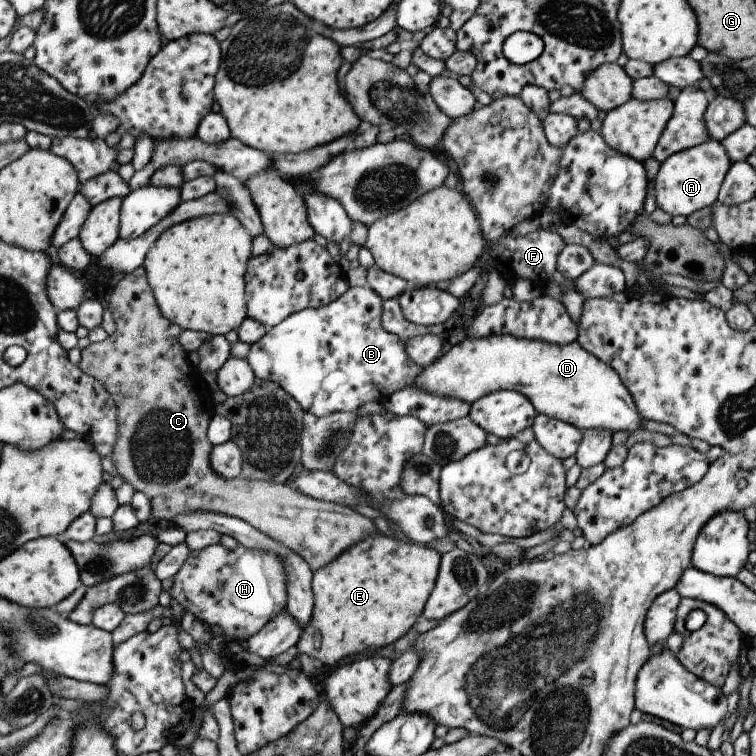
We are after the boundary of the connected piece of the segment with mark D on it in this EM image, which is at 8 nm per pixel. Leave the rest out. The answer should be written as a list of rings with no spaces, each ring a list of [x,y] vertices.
[[[507,333],[464,338],[441,357],[431,361],[431,364],[422,367],[413,377],[411,386],[428,395],[459,399],[469,404],[493,391],[514,390],[528,398],[536,412],[572,424],[580,431],[605,429],[614,433],[625,430],[629,435],[639,428],[639,422],[643,420],[617,373],[581,348],[577,341],[564,345],[549,345],[548,342],[514,337]]]

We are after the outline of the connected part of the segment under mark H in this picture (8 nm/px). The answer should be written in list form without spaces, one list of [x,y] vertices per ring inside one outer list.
[[[220,542],[213,545],[206,546],[198,551],[189,551],[185,561],[183,561],[181,568],[173,576],[173,585],[169,591],[169,596],[173,597],[179,605],[182,606],[183,612],[192,612],[198,616],[203,622],[208,624],[208,629],[213,624],[217,624],[221,628],[221,635],[225,638],[235,642],[245,642],[252,634],[255,634],[273,615],[280,613],[281,609],[285,609],[286,592],[285,592],[285,577],[284,570],[276,554],[269,551],[259,550],[258,548],[246,549],[241,543],[233,550],[227,550]]]

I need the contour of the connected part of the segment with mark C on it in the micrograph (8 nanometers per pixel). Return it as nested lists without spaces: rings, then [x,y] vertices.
[[[142,265],[124,274],[124,278],[117,282],[109,296],[108,310],[114,320],[114,332],[103,341],[89,343],[82,348],[78,367],[102,384],[116,406],[118,437],[110,460],[116,475],[150,500],[150,514],[153,518],[171,521],[178,514],[195,511],[237,517],[283,546],[288,546],[312,571],[324,567],[368,535],[379,533],[370,518],[347,506],[309,498],[287,484],[248,481],[240,476],[227,480],[217,476],[209,466],[208,456],[212,444],[206,437],[206,428],[214,414],[215,404],[199,370],[186,359],[186,352],[179,344],[178,336],[182,328],[166,319],[157,308]]]

